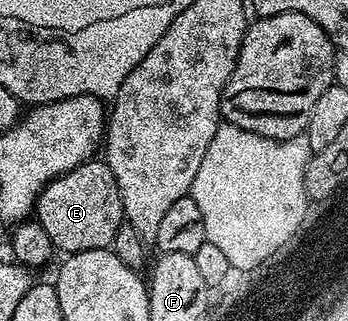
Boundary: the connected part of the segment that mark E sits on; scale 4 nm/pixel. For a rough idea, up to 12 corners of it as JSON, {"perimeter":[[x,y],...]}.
{"perimeter":[[94,157],[52,179],[35,219],[58,252],[112,248],[126,222]]}

